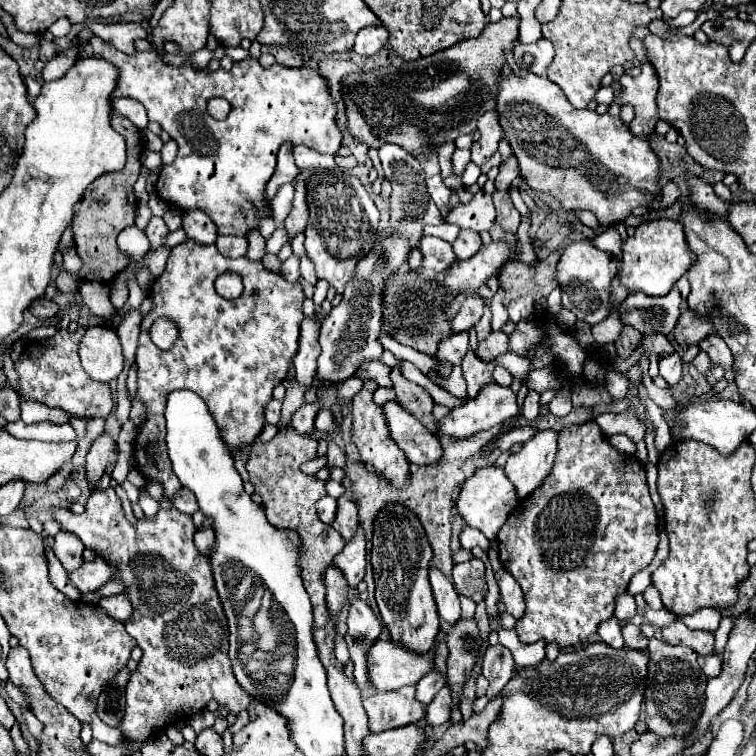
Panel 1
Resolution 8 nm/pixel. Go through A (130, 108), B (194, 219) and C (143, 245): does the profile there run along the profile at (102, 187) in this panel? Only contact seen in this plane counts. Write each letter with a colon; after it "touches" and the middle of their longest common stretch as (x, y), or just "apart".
A: touches (129, 119)
B: apart
C: touches (117, 243)

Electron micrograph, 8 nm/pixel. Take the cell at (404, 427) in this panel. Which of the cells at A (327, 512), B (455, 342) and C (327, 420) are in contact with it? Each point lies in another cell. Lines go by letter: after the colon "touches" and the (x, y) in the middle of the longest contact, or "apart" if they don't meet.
A: apart
B: apart
C: apart

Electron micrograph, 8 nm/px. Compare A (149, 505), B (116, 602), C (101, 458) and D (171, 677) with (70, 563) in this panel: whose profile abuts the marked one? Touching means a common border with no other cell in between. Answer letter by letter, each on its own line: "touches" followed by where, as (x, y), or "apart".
A: apart
B: apart
C: apart
D: touches (75, 535)

